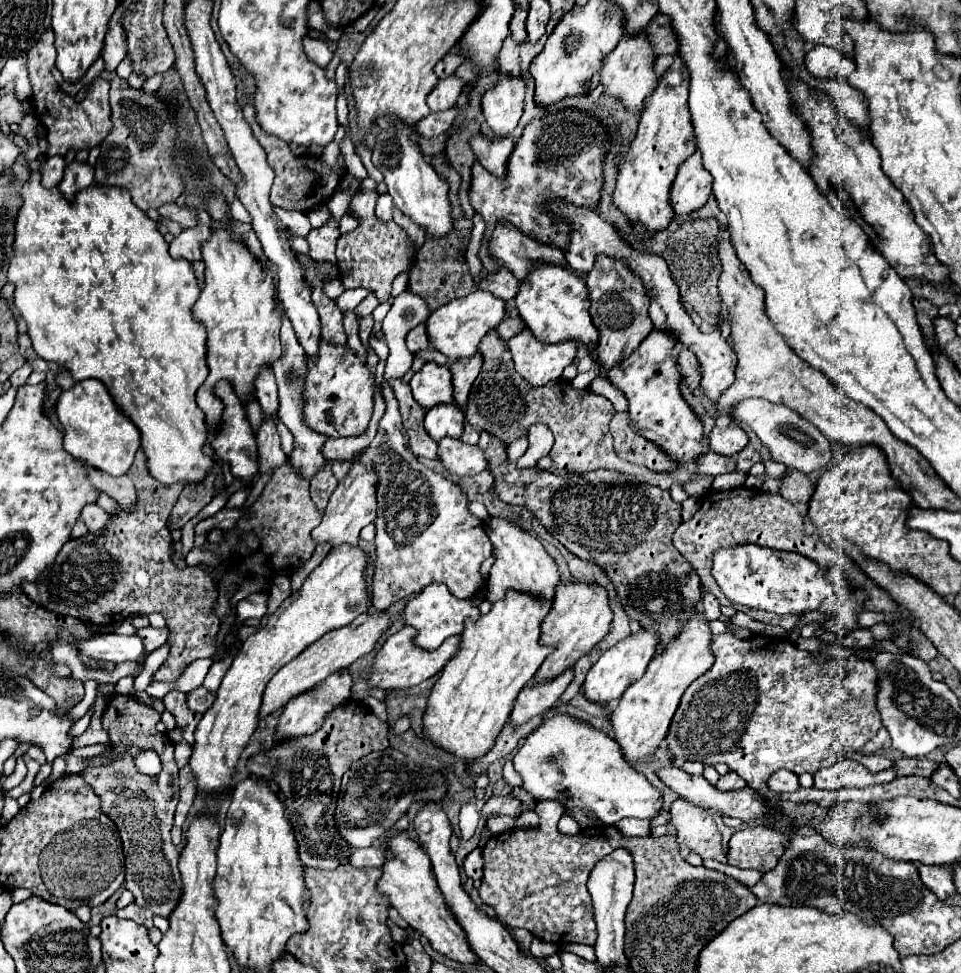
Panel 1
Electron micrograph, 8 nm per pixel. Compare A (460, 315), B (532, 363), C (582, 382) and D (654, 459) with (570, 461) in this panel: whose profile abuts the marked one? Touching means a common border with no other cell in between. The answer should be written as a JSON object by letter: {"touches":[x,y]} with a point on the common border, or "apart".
{"A":{"touches":[483,337]},"B":{"touches":[521,375]},"C":{"touches":[577,388]},"D":{"touches":[613,443]}}

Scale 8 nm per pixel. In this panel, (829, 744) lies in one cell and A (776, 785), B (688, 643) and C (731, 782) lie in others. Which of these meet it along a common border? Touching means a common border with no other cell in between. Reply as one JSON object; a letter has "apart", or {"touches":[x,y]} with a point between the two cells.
{"A":{"touches":[772,773]},"B":{"touches":[690,683]},"C":{"touches":[739,775]}}

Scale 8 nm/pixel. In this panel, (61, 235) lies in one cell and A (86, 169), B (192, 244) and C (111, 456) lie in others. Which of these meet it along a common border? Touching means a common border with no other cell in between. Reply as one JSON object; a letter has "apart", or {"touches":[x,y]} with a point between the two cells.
{"A":{"touches":[75,193]},"B":{"touches":[175,257]},"C":{"touches":[116,404]}}

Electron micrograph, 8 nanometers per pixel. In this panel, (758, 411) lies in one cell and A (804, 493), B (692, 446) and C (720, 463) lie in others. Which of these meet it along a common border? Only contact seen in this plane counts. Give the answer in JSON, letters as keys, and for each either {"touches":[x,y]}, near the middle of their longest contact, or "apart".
{"A":{"touches":[797,471]},"B":"apart","C":"apart"}

